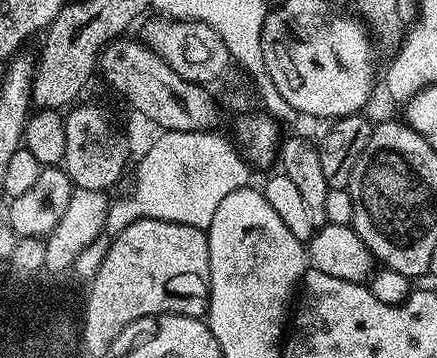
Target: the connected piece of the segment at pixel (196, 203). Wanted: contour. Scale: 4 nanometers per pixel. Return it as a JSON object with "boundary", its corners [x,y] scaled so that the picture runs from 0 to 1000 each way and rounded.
{"boundary":[[[499,363],[467,369],[384,369],[373,366],[334,413],[334,427],[316,447],[316,472],[307,480],[307,528],[297,547],[281,559],[263,556],[243,601],[240,645],[254,662],[270,659],[275,642],[302,631],[307,615],[348,609],[375,620],[412,620],[421,631],[449,631],[465,642],[478,640],[503,564],[531,542],[531,531],[549,531],[574,511],[574,461],[540,411],[538,394],[506,380]]]}

